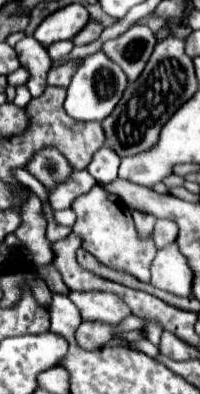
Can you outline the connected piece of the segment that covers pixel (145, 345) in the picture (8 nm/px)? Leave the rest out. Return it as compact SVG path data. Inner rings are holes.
M144 339L139 342L130 342L127 347L133 350L142 351L151 357L156 357L159 355L158 347L152 344L148 339Z

